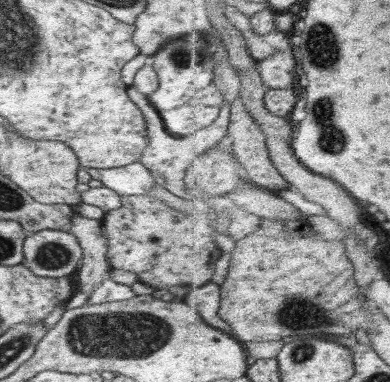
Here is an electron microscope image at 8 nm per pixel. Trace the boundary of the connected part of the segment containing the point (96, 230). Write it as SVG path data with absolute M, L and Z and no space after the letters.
M74 212L65 230L72 232L81 245L83 258L79 262L78 281L89 291L93 289L92 285L102 282L102 276L110 268L102 221L88 219Z

